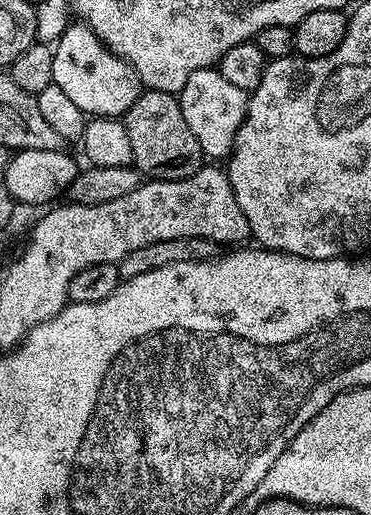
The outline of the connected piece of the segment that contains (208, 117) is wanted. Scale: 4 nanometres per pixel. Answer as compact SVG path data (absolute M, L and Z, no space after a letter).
M210 68L191 72L191 76L187 76L187 84L183 84L179 101L183 108L183 120L187 120L187 128L191 128L195 140L199 140L202 155L209 160L228 159L249 107L249 94L243 88L235 88L235 84L223 80L220 69Z

